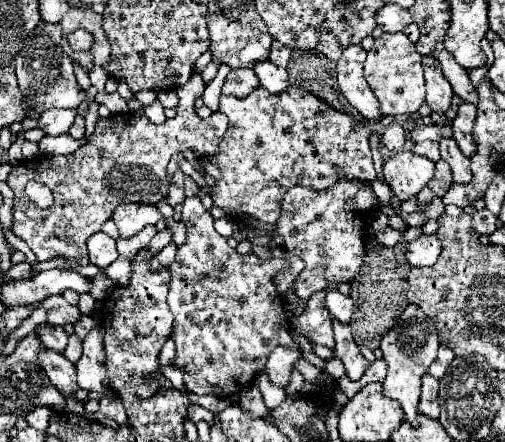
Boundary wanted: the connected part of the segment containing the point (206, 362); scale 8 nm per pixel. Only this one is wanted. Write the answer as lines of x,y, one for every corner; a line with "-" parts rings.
198,196
186,198
182,204
182,222
186,224
186,242
178,246
174,262
168,266
170,270
170,292
168,292
168,306
174,314
174,330
172,340
176,342
176,356
172,366
182,368
184,384
194,394
212,394
218,398
228,398
246,390
256,372
264,368
268,354
276,346
292,348
302,354
298,342
294,342
290,334
290,322
286,310
282,306
282,296
276,292
274,274
286,266
280,258
258,258
254,254
238,254
234,248
228,246
226,238
222,238
214,230
214,218
202,206

